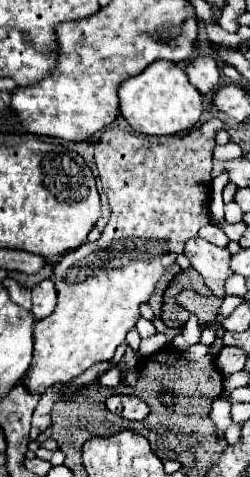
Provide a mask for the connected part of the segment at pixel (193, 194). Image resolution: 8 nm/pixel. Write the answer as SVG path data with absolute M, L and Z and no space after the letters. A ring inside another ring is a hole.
M212 119L182 137L146 137L112 127L96 141L94 161L112 215L100 241L84 243L82 247L64 253L54 265L52 273L58 291L56 309L54 315L34 323L34 359L20 379L30 393L42 395L48 387L74 379L94 363L110 361L116 347L126 339L126 333L136 327L136 321L140 319L138 307L150 299L158 277L176 263L178 253L184 253L186 239L196 237L198 229L208 225L210 133L216 133L222 127L222 121Z

